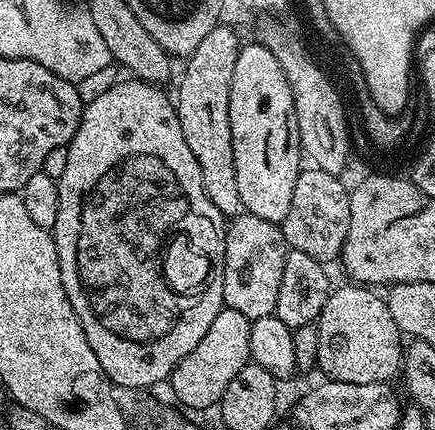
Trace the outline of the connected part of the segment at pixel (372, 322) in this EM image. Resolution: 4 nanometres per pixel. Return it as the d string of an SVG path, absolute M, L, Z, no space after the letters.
M345 283L330 292L323 311L315 322L319 335L319 355L316 368L325 372L324 376L330 381L343 383L386 383L392 382L398 376L401 368L403 352L403 334L397 328L395 319L391 319L391 311L385 305L385 297L376 297L372 288L356 283Z

